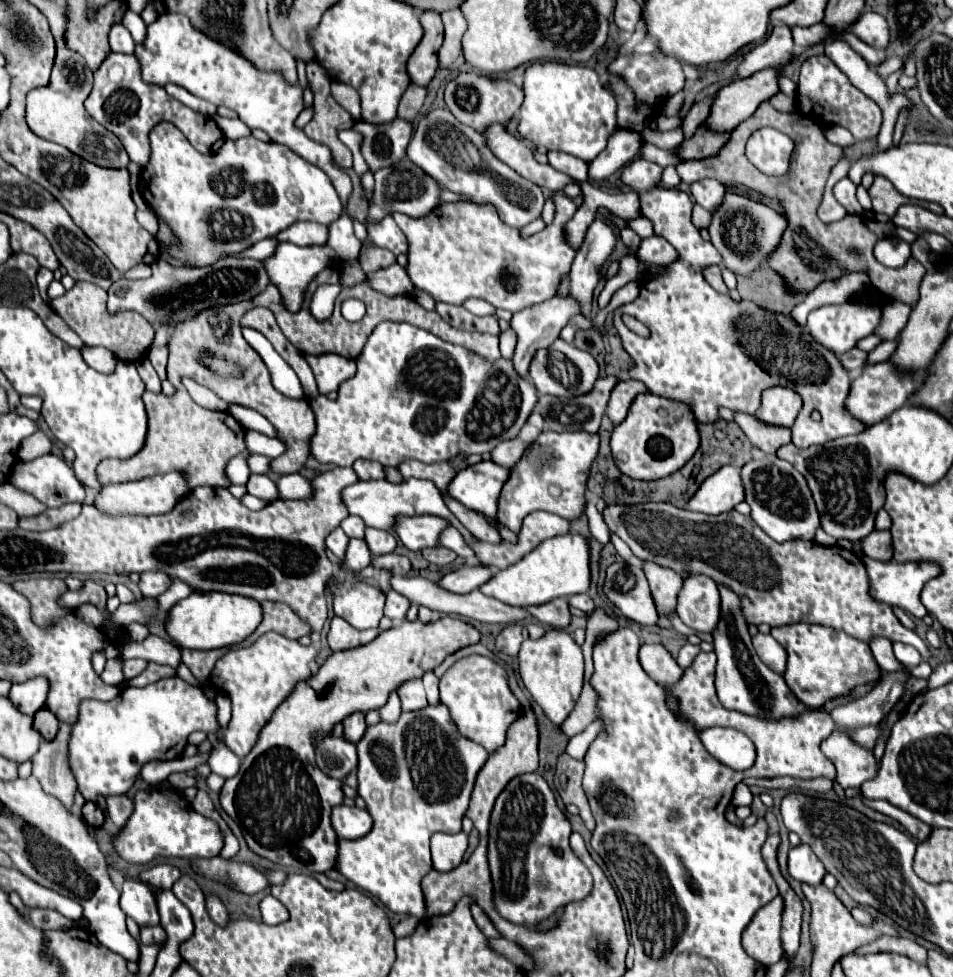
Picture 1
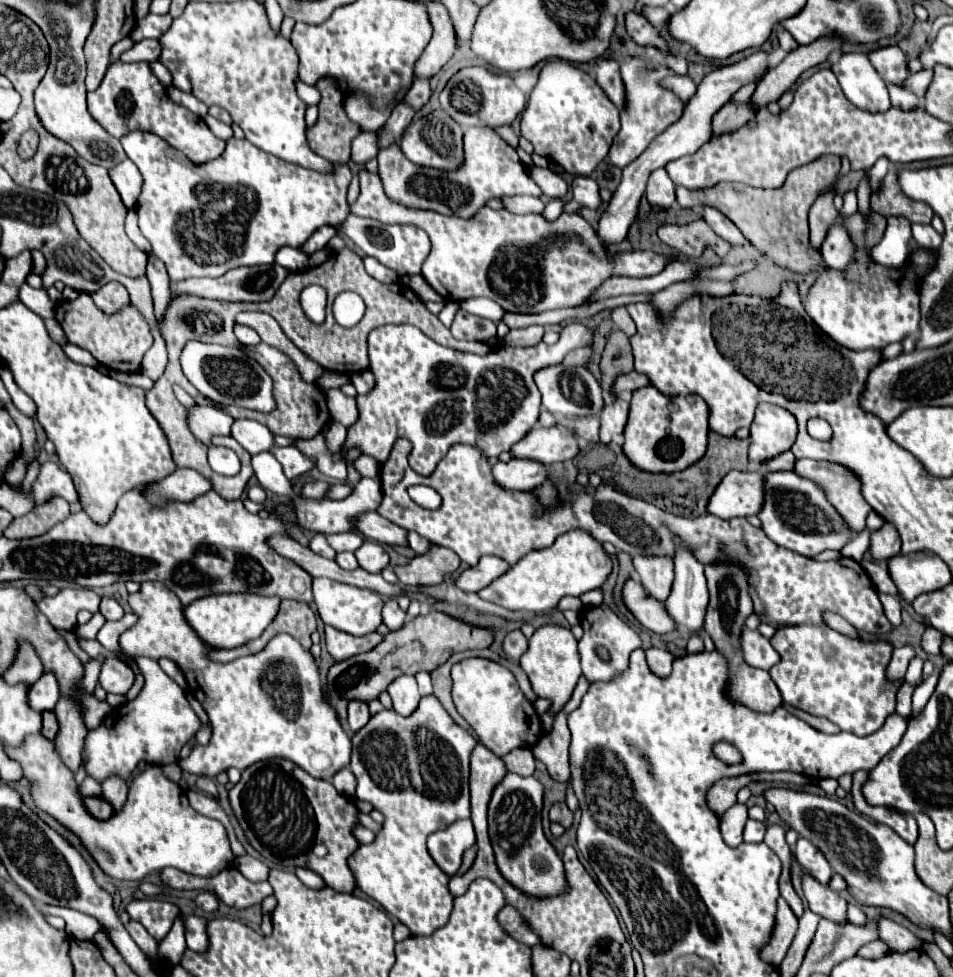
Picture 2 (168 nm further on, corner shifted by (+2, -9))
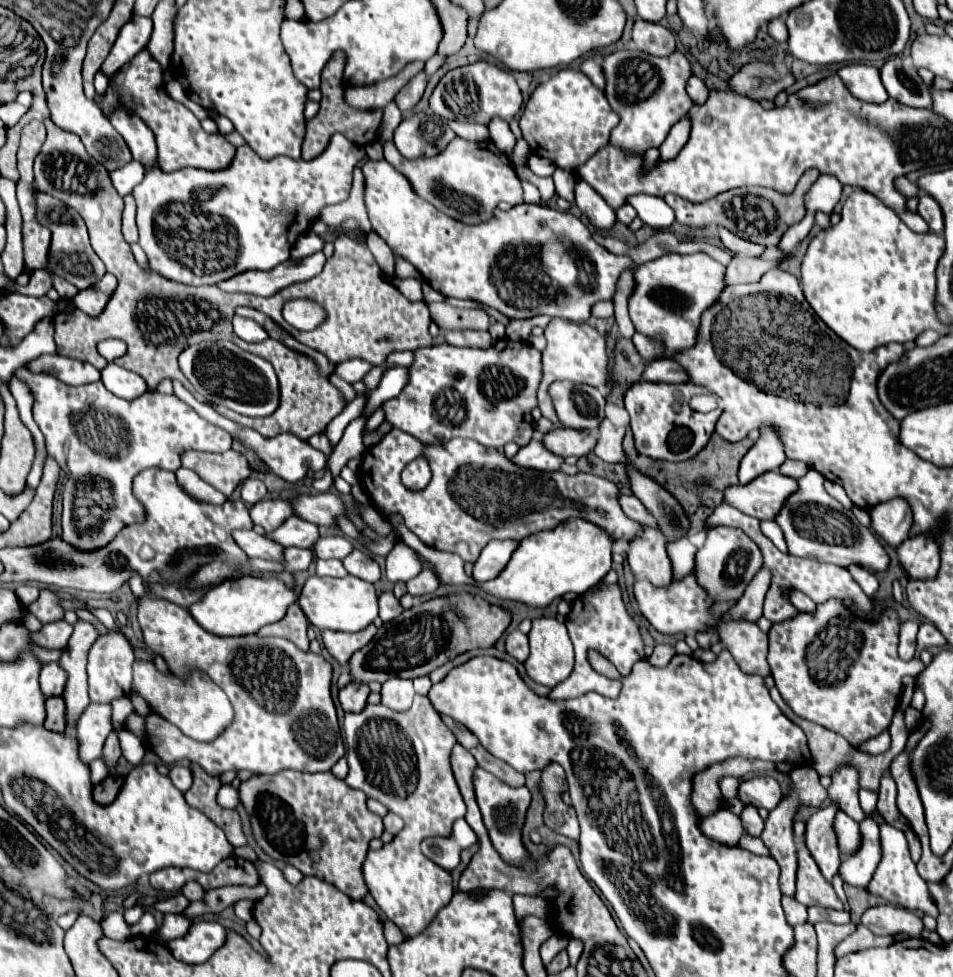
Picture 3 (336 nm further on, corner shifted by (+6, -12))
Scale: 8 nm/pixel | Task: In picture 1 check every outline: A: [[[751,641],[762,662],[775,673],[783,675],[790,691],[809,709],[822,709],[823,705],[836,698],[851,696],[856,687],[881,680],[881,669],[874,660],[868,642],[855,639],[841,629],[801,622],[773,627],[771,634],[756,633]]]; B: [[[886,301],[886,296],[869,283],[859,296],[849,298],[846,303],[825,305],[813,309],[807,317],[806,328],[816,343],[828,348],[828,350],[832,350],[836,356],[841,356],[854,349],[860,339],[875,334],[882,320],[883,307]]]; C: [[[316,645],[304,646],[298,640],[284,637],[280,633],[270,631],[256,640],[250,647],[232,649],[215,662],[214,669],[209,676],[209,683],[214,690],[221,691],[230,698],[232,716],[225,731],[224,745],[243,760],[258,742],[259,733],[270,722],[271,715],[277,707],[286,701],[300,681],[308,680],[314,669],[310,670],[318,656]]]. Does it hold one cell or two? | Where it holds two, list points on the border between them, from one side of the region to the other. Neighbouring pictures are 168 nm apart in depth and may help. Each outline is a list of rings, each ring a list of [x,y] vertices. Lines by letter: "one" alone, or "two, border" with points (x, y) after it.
A: two, border (771, 633), (771, 636), (786, 654), (783, 674)
B: one
C: one

